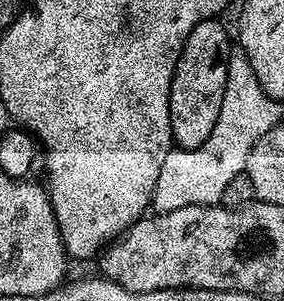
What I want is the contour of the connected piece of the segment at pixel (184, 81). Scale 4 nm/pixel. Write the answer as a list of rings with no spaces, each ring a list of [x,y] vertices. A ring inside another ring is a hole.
[[[218,18],[201,21],[189,33],[173,73],[169,93],[169,121],[171,138],[176,148],[192,151],[203,147],[217,125],[221,113],[221,101],[225,97],[229,57],[233,50],[233,39],[227,36],[227,27]]]

